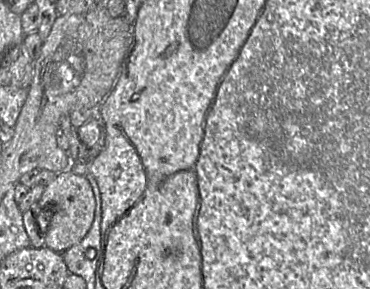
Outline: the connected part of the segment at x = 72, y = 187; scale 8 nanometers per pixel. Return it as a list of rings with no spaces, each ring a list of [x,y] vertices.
[[[71,171],[58,173],[45,186],[37,204],[42,210],[50,214],[49,228],[45,235],[45,246],[55,252],[64,252],[79,243],[88,233],[95,216],[96,201],[92,186],[85,176]]]

